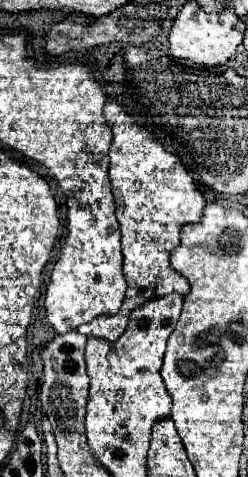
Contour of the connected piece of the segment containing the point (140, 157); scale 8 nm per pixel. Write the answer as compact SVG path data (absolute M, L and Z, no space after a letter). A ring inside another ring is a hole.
M113 100L113 110L103 112L103 116L113 130L109 178L123 236L123 274L127 280L127 294L119 314L111 318L95 318L93 322L79 326L77 332L115 342L125 330L131 310L171 292L187 296L189 282L169 266L169 254L181 242L181 226L197 222L203 216L205 198L179 158L167 152L147 130L141 130L119 102Z

